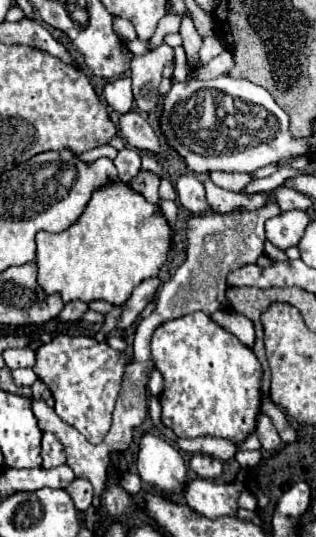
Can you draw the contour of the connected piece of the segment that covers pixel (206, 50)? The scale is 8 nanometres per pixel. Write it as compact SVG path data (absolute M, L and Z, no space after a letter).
M217 35L203 37L203 43L201 43L201 49L199 49L199 57L197 57L197 65L209 63L213 57L217 57L223 51L225 51L225 45L221 45L221 39Z

